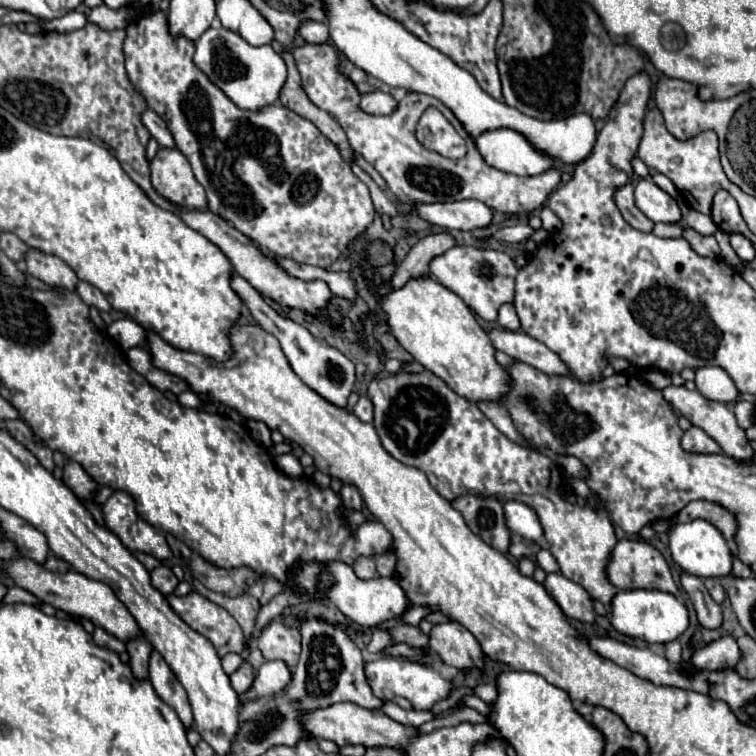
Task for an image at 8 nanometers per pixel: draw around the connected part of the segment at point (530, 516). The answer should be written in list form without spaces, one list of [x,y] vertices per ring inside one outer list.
[[[504,502],[504,516],[508,520],[508,528],[512,532],[518,532],[522,538],[526,538],[530,542],[536,542],[544,536],[538,514],[528,504]]]

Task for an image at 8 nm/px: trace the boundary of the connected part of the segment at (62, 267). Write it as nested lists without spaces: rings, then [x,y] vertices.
[[[32,248],[26,256],[26,264],[28,264],[28,272],[34,278],[38,278],[50,286],[64,288],[70,292],[74,292],[78,286],[76,272],[56,256],[48,256],[48,254],[42,254]]]

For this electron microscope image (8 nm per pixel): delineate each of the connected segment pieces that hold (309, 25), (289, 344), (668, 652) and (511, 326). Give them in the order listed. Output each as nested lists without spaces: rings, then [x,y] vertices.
[[[304,22],[298,32],[308,44],[326,44],[330,40],[328,26],[322,22]]]
[[[232,274],[230,286],[238,294],[238,298],[242,300],[242,304],[250,310],[250,314],[254,316],[254,320],[266,332],[270,332],[272,336],[276,336],[280,340],[280,346],[282,346],[282,350],[284,350],[284,354],[286,354],[292,370],[304,380],[304,384],[308,384],[314,392],[318,392],[330,404],[334,404],[338,408],[346,408],[348,396],[350,396],[352,386],[354,386],[354,380],[356,380],[354,378],[354,364],[344,354],[340,354],[336,348],[330,348],[330,346],[320,344],[304,326],[300,326],[300,324],[296,324],[296,322],[292,322],[292,320],[282,318],[280,314],[276,314],[262,300],[262,296],[258,294],[258,290],[246,278],[242,278],[240,274]]]
[[[679,640],[663,645],[663,649],[668,660],[674,661],[675,664],[681,663],[682,647]]]
[[[504,304],[498,312],[498,326],[502,326],[504,330],[512,330],[518,332],[520,330],[520,318],[516,316],[516,310],[512,304]]]

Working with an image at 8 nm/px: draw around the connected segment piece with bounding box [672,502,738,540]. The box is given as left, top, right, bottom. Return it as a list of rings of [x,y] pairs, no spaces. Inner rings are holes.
[[[692,502],[684,510],[680,510],[672,522],[684,522],[684,520],[696,520],[696,518],[708,520],[724,534],[726,540],[734,540],[738,522],[736,522],[736,516],[728,512],[724,506],[714,502]]]

